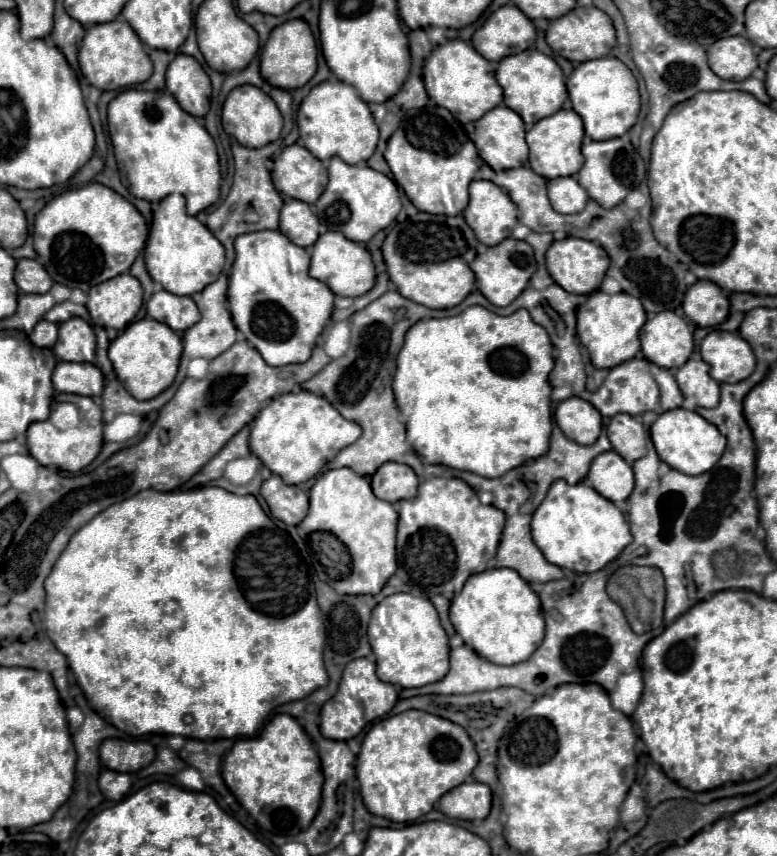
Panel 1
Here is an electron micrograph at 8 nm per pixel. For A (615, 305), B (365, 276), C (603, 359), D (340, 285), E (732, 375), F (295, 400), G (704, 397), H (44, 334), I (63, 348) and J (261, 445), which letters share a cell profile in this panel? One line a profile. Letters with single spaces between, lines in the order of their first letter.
A C
B D
E
F J
G
H
I

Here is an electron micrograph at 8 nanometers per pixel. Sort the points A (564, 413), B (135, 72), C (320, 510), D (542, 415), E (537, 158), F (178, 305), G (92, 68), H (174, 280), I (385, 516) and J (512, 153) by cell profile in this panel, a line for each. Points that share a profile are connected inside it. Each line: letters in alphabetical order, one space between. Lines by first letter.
A
B G
C I
D
E
F
H
J

